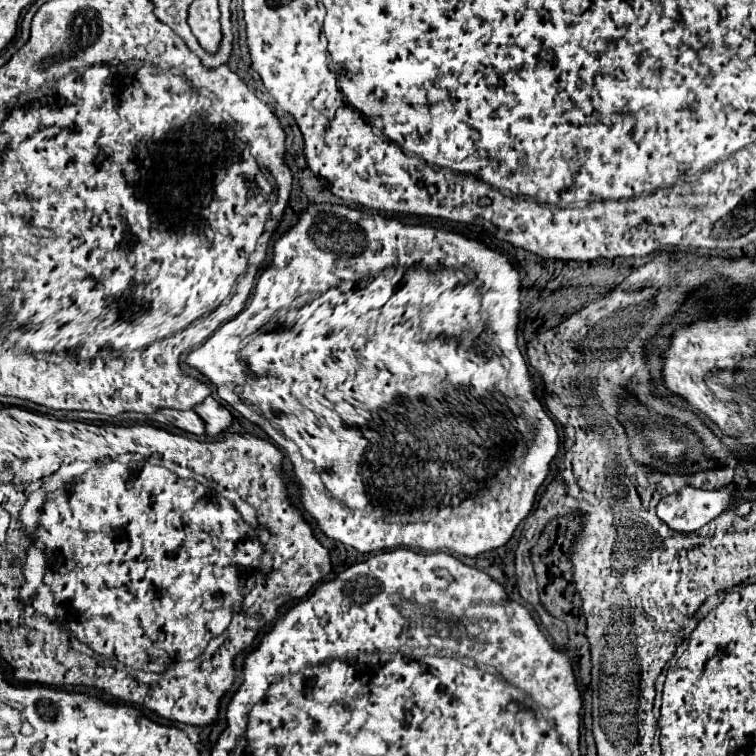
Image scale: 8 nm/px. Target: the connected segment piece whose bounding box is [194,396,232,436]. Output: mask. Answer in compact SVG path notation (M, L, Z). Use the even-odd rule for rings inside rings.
M208 396L204 402L200 402L194 410L206 422L206 432L210 436L216 436L216 434L224 432L232 422L230 410L224 408L220 402L216 402L212 396Z

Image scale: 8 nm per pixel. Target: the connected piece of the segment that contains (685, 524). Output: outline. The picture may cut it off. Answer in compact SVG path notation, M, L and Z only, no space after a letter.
M726 484L720 490L696 490L684 488L676 494L664 496L658 506L656 514L668 528L690 534L704 524L708 524L722 512L736 508L736 484Z

